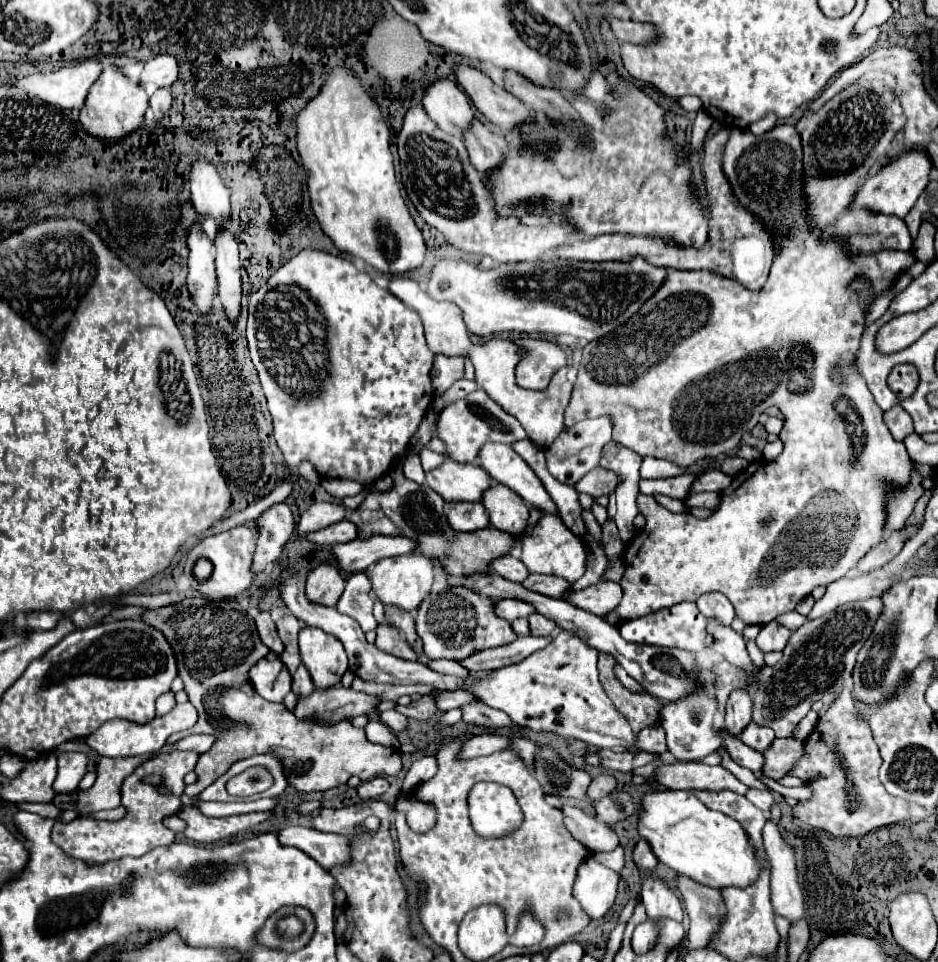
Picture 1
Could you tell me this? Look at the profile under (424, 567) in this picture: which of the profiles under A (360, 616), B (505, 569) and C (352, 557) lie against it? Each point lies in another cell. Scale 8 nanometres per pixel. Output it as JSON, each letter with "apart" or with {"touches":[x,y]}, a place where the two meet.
{"A":{"touches":[371,588]},"B":"apart","C":{"touches":[390,556]}}

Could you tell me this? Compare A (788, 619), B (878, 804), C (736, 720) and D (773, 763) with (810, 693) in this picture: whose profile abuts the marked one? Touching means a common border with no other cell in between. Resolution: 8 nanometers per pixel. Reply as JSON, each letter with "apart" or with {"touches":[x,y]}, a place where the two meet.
{"A":{"touches":[799,626]},"B":{"touches":[840,691]},"C":{"touches":[752,706]},"D":{"touches":[784,737]}}

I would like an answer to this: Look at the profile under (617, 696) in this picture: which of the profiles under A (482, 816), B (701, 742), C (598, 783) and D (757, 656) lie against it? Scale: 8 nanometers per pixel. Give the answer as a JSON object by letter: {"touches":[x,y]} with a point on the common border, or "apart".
{"A":"apart","B":{"touches":[659,713]},"C":"apart","D":"apart"}

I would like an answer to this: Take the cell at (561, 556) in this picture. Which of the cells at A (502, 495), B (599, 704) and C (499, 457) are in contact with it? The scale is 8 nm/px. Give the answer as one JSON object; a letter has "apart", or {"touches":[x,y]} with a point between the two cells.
{"A":{"touches":[525,537]},"B":"apart","C":{"touches":[550,514]}}

